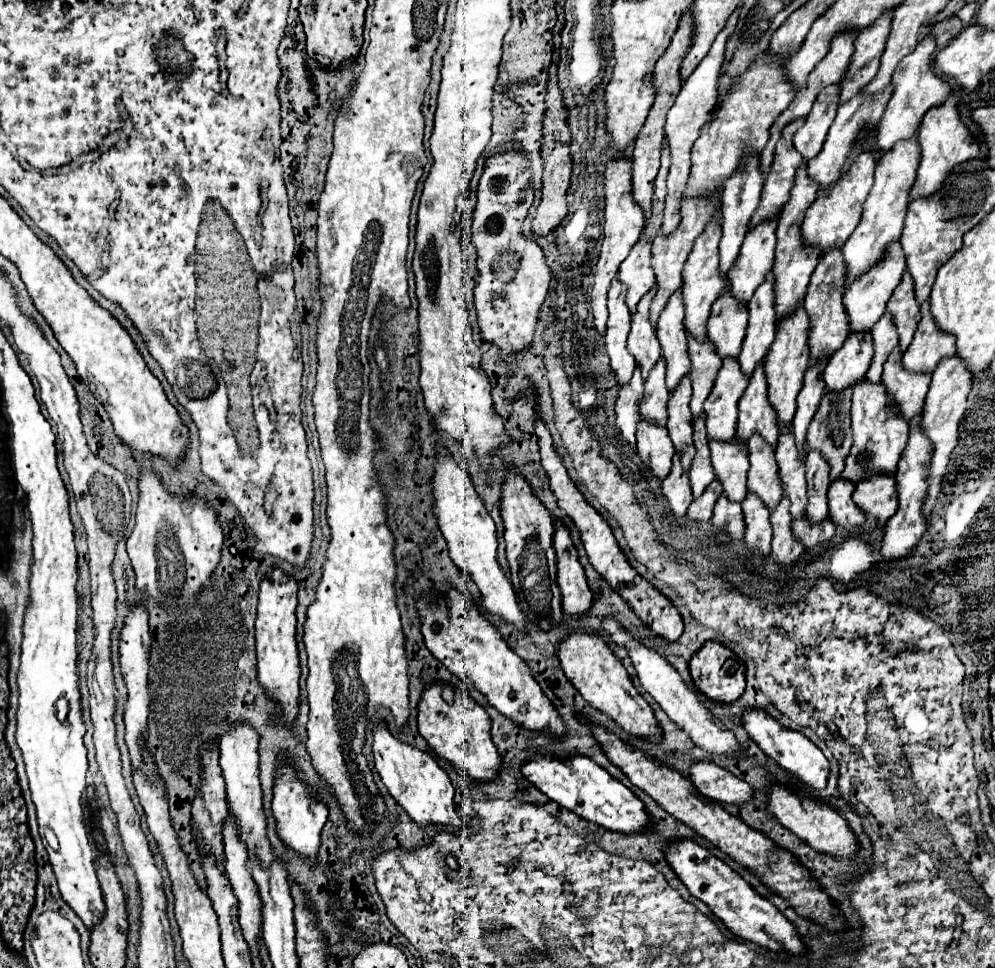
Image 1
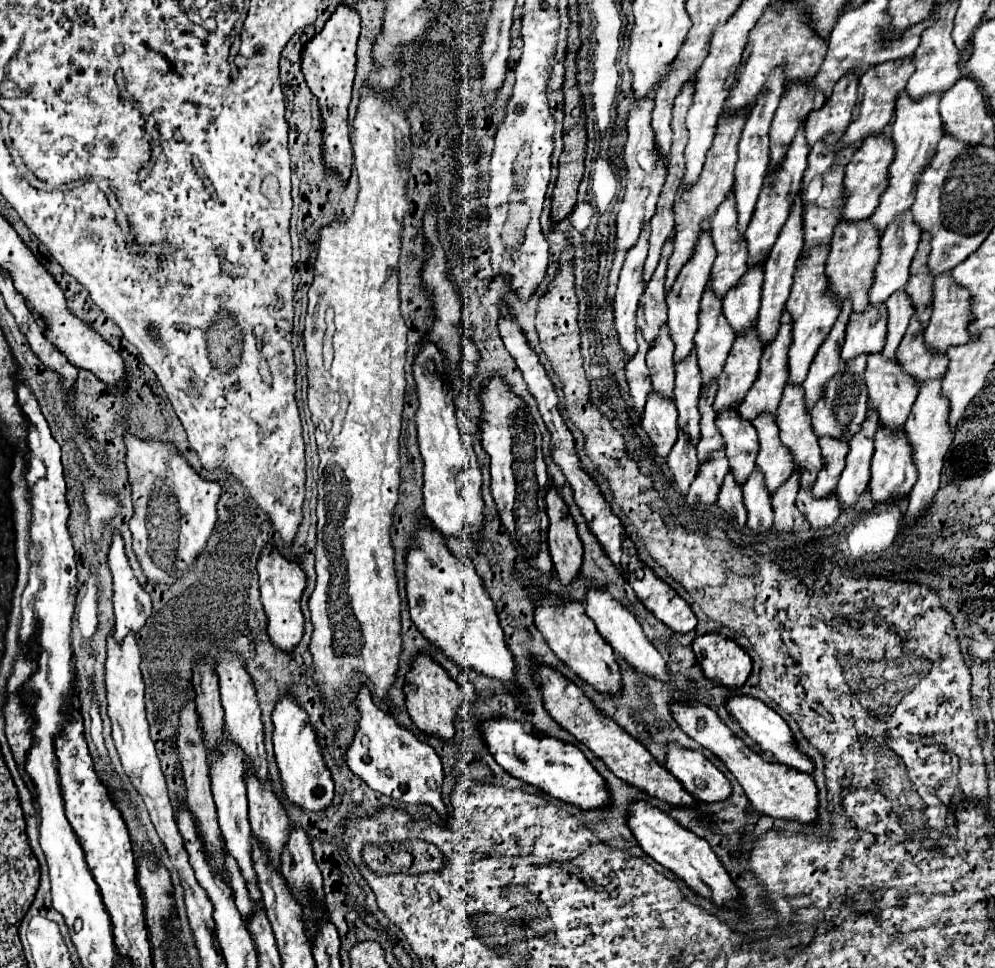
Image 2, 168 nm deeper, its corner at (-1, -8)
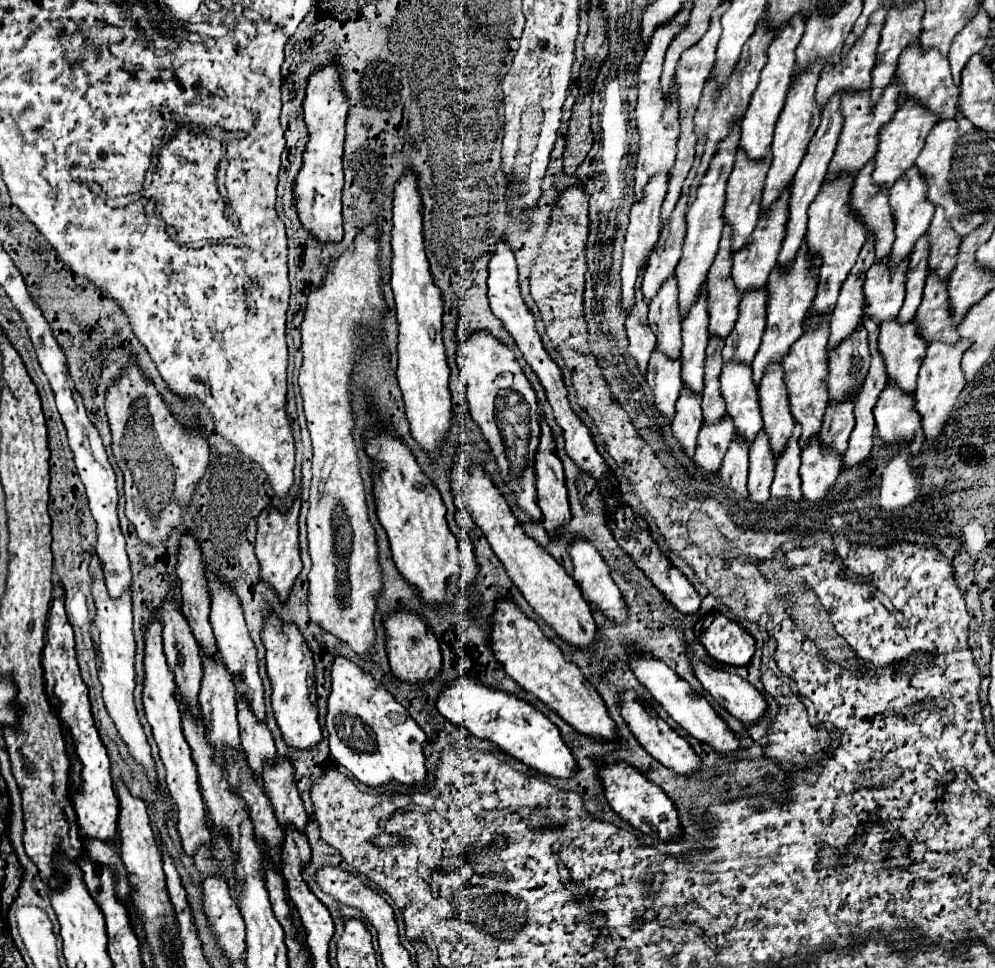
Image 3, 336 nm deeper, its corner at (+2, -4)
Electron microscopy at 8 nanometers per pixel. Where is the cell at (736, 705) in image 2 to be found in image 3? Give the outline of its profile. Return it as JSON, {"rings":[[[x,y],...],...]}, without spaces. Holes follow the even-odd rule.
{"rings":[[[693,662],[693,670],[705,692],[737,720],[755,724],[765,716],[767,702],[747,680],[715,670],[703,662]]]}

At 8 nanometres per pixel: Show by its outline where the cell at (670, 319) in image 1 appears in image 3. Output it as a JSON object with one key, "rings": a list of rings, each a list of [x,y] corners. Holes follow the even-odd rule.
{"rings":[[[735,128],[735,132],[731,132],[731,136],[727,136],[727,140],[723,140],[723,148],[719,148],[719,156],[715,156],[715,160],[711,162],[711,168],[707,170],[707,176],[703,178],[703,184],[699,186],[695,204],[687,212],[687,236],[683,242],[681,260],[675,268],[675,278],[677,278],[677,286],[679,286],[679,314],[681,314],[681,318],[685,318],[687,312],[691,310],[691,306],[695,304],[695,300],[699,300],[703,280],[707,276],[707,268],[711,266],[711,260],[715,258],[715,252],[719,248],[719,238],[723,232],[723,220],[721,220],[723,192],[725,192],[727,176],[731,174],[731,164],[735,162],[737,140],[739,140],[739,128]]]}

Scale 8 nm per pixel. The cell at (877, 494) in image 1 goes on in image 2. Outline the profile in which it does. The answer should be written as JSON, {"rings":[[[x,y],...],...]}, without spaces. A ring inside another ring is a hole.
{"rings":[[[878,428],[874,448],[872,480],[868,484],[874,502],[884,502],[890,496],[906,496],[914,486],[914,480],[918,480],[906,432],[902,430],[898,436],[890,436],[890,432]]]}

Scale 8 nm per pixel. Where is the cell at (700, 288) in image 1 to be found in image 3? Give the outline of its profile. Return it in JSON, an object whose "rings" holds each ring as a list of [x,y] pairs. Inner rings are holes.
{"rings":[[[737,152],[735,156],[735,166],[727,180],[727,198],[725,198],[725,208],[723,208],[723,222],[731,226],[731,252],[733,254],[739,252],[747,244],[759,220],[759,192],[763,190],[763,180],[765,180],[769,162],[771,162],[771,156],[767,156],[767,164],[751,164],[751,160],[743,156],[743,152]]]}

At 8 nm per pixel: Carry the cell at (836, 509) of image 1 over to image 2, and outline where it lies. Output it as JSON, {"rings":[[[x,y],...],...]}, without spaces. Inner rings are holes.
{"rings":[[[868,408],[866,420],[862,422],[862,432],[858,432],[854,440],[850,440],[846,468],[836,486],[840,504],[854,504],[870,482],[870,460],[874,454],[872,438],[876,430],[878,430],[878,416],[874,416],[874,412],[870,412]]]}

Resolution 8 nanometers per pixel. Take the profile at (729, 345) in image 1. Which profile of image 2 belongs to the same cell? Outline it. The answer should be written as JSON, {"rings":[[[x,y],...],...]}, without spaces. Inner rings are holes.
{"rings":[[[762,268],[746,272],[742,280],[724,296],[724,316],[736,334],[752,326],[752,320],[758,316],[758,300],[762,298]]]}

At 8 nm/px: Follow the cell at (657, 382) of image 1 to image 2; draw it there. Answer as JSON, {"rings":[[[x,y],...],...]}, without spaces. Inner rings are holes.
{"rings":[[[666,324],[660,328],[660,334],[654,338],[654,344],[646,356],[650,376],[652,376],[652,390],[660,396],[670,398],[674,392],[674,342],[670,340],[670,330]]]}

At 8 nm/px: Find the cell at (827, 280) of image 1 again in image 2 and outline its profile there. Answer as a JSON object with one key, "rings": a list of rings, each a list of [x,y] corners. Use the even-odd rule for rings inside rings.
{"rings":[[[842,220],[834,228],[832,236],[832,250],[826,264],[826,274],[830,276],[830,290],[834,296],[838,296],[840,302],[846,298],[852,300],[852,306],[856,312],[864,310],[866,304],[866,292],[870,290],[870,284],[874,284],[874,264],[878,264],[878,244],[880,244],[878,232],[874,232],[874,226],[870,226],[868,220],[862,224],[842,224]]]}

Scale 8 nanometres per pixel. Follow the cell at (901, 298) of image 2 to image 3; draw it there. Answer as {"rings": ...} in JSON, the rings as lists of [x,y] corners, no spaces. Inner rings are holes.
{"rings":[[[919,240],[915,244],[915,252],[909,258],[909,266],[905,272],[905,302],[899,310],[899,324],[909,324],[913,320],[915,308],[919,306],[923,284],[927,278],[927,240]]]}

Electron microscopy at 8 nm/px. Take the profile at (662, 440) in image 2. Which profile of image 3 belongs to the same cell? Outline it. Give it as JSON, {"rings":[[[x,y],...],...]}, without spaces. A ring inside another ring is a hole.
{"rings":[[[653,352],[647,370],[647,384],[651,386],[657,412],[673,420],[675,402],[683,388],[683,382],[679,380],[679,360],[665,360],[663,356]]]}

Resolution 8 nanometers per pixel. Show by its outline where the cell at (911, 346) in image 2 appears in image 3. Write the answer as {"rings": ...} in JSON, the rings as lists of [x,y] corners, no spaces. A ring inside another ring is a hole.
{"rings":[[[929,276],[923,288],[923,300],[913,318],[919,336],[927,344],[931,342],[955,344],[959,340],[959,334],[955,328],[951,328],[951,318],[947,316],[945,288],[947,288],[947,280],[935,280],[935,276]]]}

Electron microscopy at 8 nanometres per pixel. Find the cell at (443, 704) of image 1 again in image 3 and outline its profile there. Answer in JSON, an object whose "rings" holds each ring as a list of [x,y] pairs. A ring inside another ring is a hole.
{"rings":[[[395,612],[385,618],[385,630],[387,630],[387,654],[391,672],[399,682],[407,684],[427,684],[433,678],[441,674],[441,650],[437,644],[437,638],[433,632],[425,626],[425,622],[411,614],[411,612]]]}

